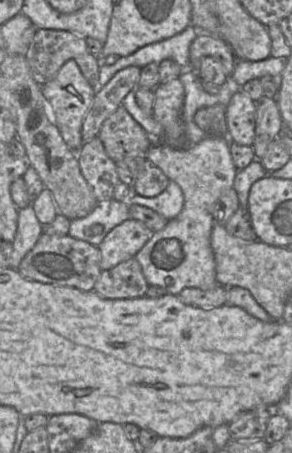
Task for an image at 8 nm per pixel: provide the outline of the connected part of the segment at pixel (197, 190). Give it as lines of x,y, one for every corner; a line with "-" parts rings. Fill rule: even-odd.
209,137
186,148
174,148
165,143
153,143
147,149
146,159
158,166
169,180
177,183
184,195
184,206
181,212
173,219
168,220
162,230
152,233
147,243
134,256
141,266
142,273
149,286
161,287
165,289
166,293
178,296
184,288
194,287
207,290
220,285
216,281
211,232
215,223
213,205
224,192
233,187
238,172
232,160
230,143
231,141
223,137
-
166,277
173,279
171,285
166,284

